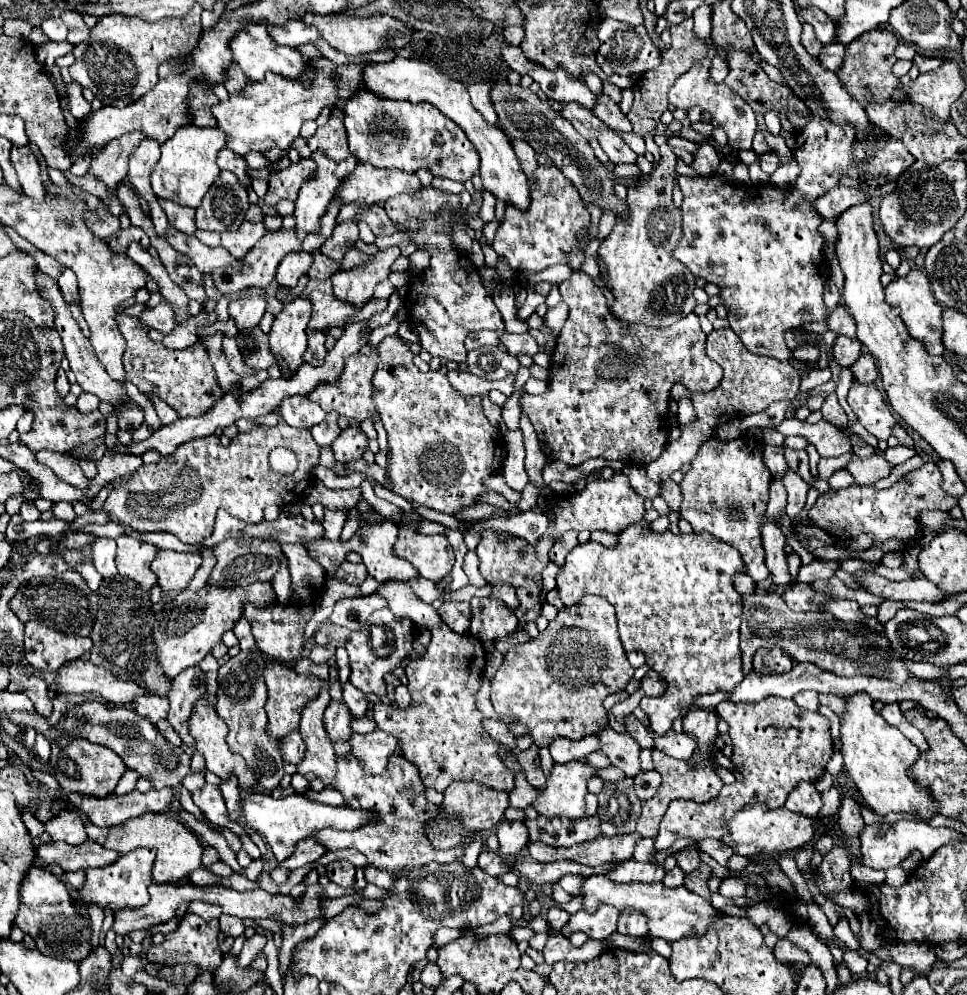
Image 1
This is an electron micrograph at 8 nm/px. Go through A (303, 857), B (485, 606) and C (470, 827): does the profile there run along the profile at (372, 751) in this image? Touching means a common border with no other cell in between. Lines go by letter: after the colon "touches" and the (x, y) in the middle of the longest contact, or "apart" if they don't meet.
A: apart
B: apart
C: apart

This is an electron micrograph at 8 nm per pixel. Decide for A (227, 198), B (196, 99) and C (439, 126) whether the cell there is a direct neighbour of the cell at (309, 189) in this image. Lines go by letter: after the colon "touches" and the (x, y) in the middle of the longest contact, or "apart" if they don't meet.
A: apart
B: apart
C: touches (346, 135)

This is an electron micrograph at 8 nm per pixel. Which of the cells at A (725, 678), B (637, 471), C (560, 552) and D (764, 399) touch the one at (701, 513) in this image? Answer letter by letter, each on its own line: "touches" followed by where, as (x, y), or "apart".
A: touches (725, 542)
B: apart
C: apart
D: touches (698, 448)

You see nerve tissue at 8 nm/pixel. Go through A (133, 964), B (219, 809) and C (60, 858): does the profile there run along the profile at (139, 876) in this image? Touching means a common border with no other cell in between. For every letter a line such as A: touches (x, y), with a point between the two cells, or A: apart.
A: apart
B: apart
C: touches (105, 865)

